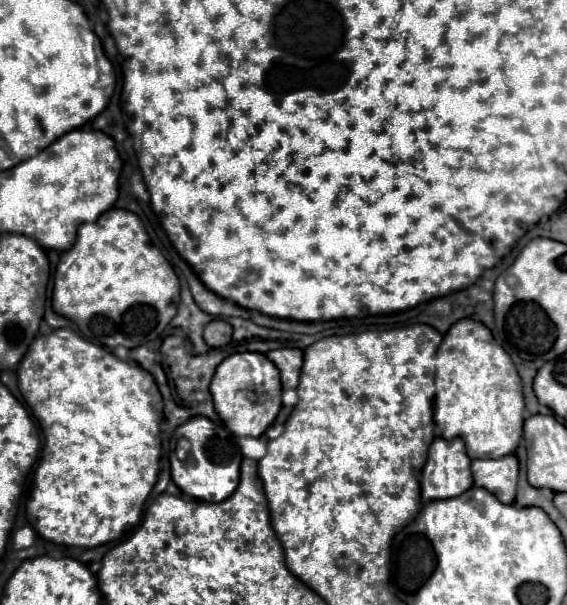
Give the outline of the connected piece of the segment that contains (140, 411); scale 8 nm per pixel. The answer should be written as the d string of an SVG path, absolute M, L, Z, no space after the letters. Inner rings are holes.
M69 327L55 329L49 335L35 337L35 341L29 345L27 355L19 363L17 375L19 375L19 389L21 389L27 405L31 407L31 411L33 411L35 419L39 421L41 431L45 435L45 445L35 469L35 475L33 475L33 493L31 493L29 503L27 503L27 517L29 517L31 527L43 539L59 543L59 545L67 545L67 547L85 547L85 549L91 549L91 547L97 547L97 545L103 545L103 543L119 539L127 527L135 527L139 523L141 511L143 511L143 503L145 503L147 495L151 493L151 489L153 489L153 485L155 485L155 481L158 478L159 449L161 449L161 439L159 439L159 433L161 433L161 429L159 429L161 415L159 415L159 411L163 411L163 399L161 399L161 393L159 393L153 377L147 371L143 371L141 367L137 367L133 363L125 363L125 361L117 359L112 352L100 345L79 337Z

